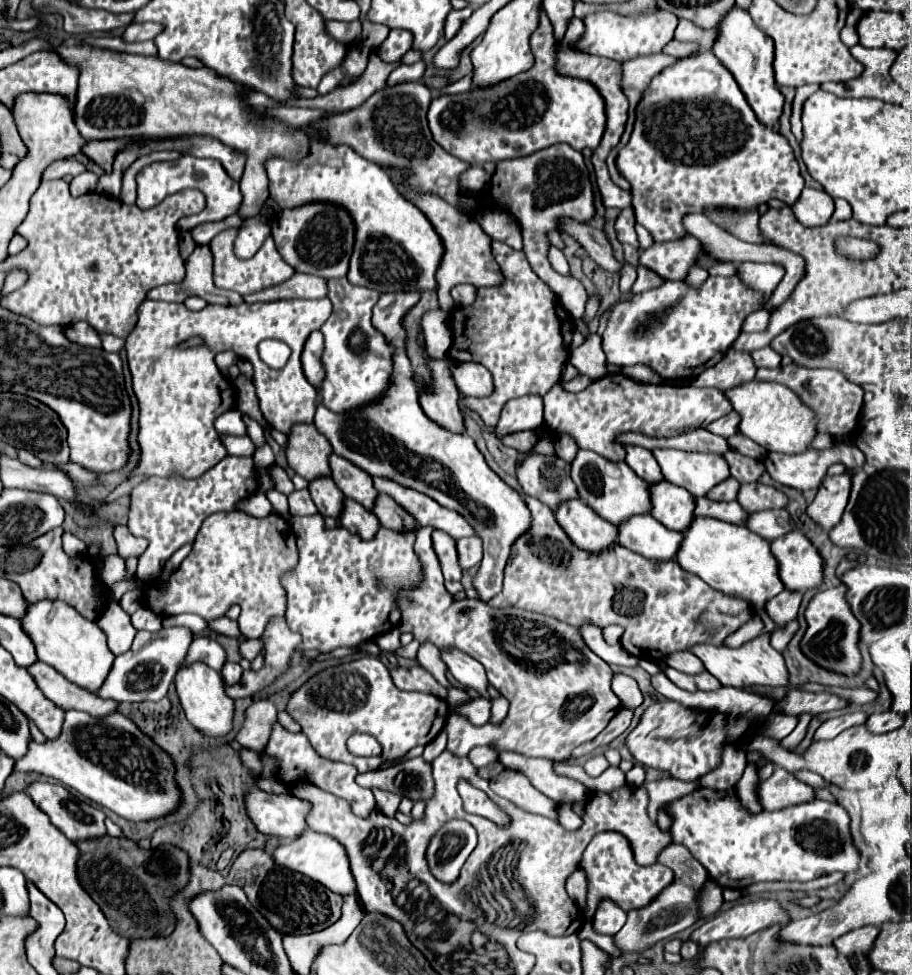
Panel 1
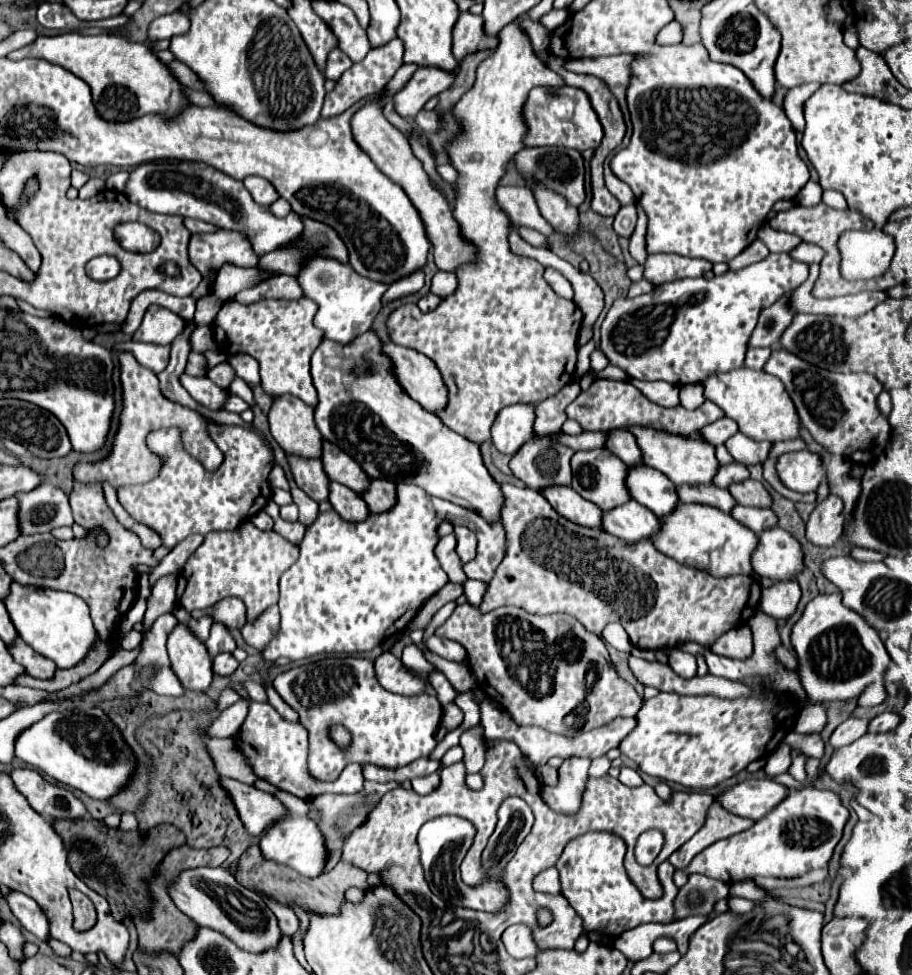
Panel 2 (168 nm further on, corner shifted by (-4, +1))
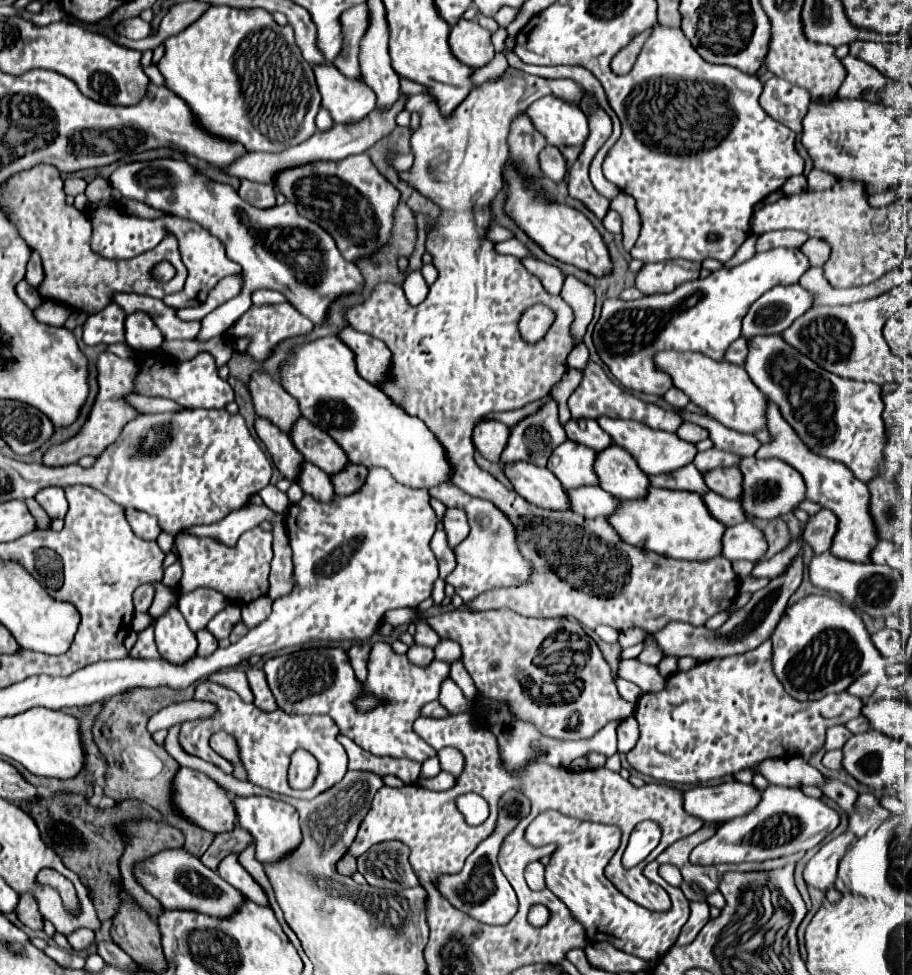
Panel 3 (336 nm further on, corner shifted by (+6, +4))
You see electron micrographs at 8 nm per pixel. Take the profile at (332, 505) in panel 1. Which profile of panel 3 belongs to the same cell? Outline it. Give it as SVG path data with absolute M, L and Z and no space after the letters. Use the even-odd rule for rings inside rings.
M261 416L255 418L255 430L261 442L265 444L267 452L271 454L273 464L281 470L281 474L287 480L295 482L303 456L299 456L297 448L291 444L291 438L283 430L279 430L275 424L271 424L267 418L261 418Z

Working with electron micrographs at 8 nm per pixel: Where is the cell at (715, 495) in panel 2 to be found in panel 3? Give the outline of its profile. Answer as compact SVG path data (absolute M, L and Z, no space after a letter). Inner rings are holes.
M687 464L685 468L679 468L669 474L657 474L649 476L651 486L657 488L669 488L669 490L689 490L689 492L707 492L707 484L701 480L701 472L695 468L695 464Z

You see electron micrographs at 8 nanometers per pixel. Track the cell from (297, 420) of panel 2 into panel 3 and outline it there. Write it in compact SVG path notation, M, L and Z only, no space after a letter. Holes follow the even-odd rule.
M253 372L249 378L249 392L255 412L269 418L277 428L289 432L295 420L301 416L299 404L283 390L283 386L265 372Z

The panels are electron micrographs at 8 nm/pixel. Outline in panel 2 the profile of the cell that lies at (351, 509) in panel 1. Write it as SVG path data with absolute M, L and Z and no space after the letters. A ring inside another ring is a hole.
M331 483L331 495L329 503L333 509L345 519L345 521L365 521L369 517L367 503L363 503L361 495L351 491L349 487L343 487L341 483Z

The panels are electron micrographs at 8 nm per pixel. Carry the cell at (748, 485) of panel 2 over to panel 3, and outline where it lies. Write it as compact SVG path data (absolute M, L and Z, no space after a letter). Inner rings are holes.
M737 466L715 468L709 472L703 472L703 480L705 480L709 490L723 494L725 498L731 498L731 500L739 500L739 492L743 492L741 490L743 476L741 476Z

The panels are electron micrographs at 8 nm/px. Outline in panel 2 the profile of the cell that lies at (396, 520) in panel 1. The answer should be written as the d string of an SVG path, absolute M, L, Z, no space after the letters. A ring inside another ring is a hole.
M373 479L369 491L365 491L365 495L361 497L365 499L371 513L385 513L397 503L397 489L395 483L389 483L385 479Z

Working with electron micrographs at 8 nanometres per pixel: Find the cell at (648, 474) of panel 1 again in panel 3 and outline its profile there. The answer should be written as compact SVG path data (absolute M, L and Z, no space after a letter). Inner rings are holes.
M571 418L567 424L565 424L565 432L567 432L567 438L573 440L573 442L579 442L579 444L587 444L589 448L601 452L603 448L607 448L607 444L611 444L611 436L607 436L607 432L603 432L595 420L591 418L581 418L581 420L575 420Z

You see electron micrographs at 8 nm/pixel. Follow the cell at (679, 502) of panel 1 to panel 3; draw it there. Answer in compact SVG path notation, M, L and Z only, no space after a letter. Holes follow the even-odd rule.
M617 444L597 452L593 468L599 478L599 486L615 498L635 500L647 494L647 474L635 464L625 448L619 448Z

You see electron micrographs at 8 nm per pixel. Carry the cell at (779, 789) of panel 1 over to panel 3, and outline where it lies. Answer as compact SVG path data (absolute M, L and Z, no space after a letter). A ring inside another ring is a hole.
M725 782L719 786L697 786L683 792L687 814L703 822L723 822L751 812L761 800L761 792L751 784Z

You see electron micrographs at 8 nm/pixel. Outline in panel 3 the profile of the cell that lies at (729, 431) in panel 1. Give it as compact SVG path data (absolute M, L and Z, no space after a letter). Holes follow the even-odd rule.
M683 422L675 434L677 434L681 440L691 442L691 444L697 444L697 442L709 438L709 432L707 432L705 428L701 428L701 426L693 424L693 422Z

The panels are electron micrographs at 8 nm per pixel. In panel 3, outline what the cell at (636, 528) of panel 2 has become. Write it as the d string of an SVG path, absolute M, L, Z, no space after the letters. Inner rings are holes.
M583 486L567 490L567 498L569 508L583 518L595 518L595 516L607 518L617 504L617 498L603 492L599 486Z

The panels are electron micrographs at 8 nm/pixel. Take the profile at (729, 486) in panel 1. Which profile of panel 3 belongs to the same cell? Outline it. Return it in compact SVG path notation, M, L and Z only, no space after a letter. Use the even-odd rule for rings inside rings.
M709 448L705 452L697 452L693 464L705 472L705 470L713 470L713 468L719 468L719 466L733 466L739 462L739 456L735 454L729 454L729 452L721 452L717 448Z

